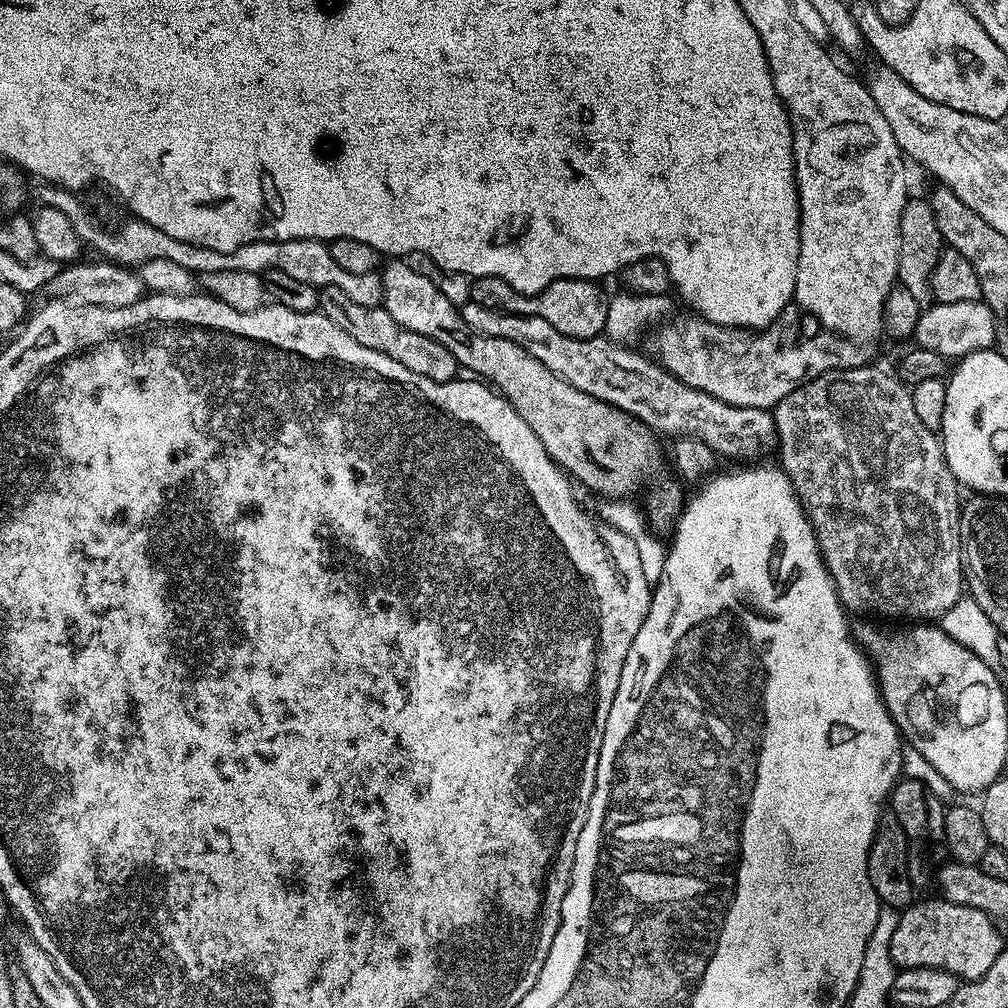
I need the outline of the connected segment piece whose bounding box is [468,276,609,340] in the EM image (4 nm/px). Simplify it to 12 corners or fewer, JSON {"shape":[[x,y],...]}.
{"shape":[[477,276],[486,310],[546,318],[570,338],[604,332],[609,297],[595,280],[554,280],[537,296]]}

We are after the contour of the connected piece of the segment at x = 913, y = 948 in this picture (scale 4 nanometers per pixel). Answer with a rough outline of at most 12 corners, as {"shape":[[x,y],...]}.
{"shape":[[943,899],[899,913],[888,956],[977,980],[1006,947],[985,912]]}

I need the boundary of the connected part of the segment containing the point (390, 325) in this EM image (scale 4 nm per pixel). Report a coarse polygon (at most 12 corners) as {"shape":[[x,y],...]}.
{"shape":[[338,286],[319,311],[354,342],[430,382],[457,379],[456,356],[382,306],[362,306]]}

